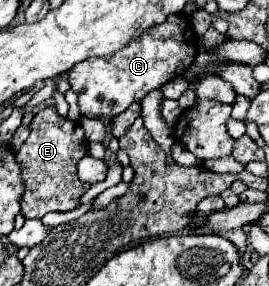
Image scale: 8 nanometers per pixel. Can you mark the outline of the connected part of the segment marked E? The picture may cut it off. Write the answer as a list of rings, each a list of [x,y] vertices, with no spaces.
[[[46,106],[32,118],[30,136],[16,154],[18,166],[22,166],[22,184],[26,188],[20,200],[24,218],[42,218],[46,212],[66,212],[78,206],[88,184],[80,182],[76,164],[86,152],[82,126],[70,118],[62,118],[54,106]]]

